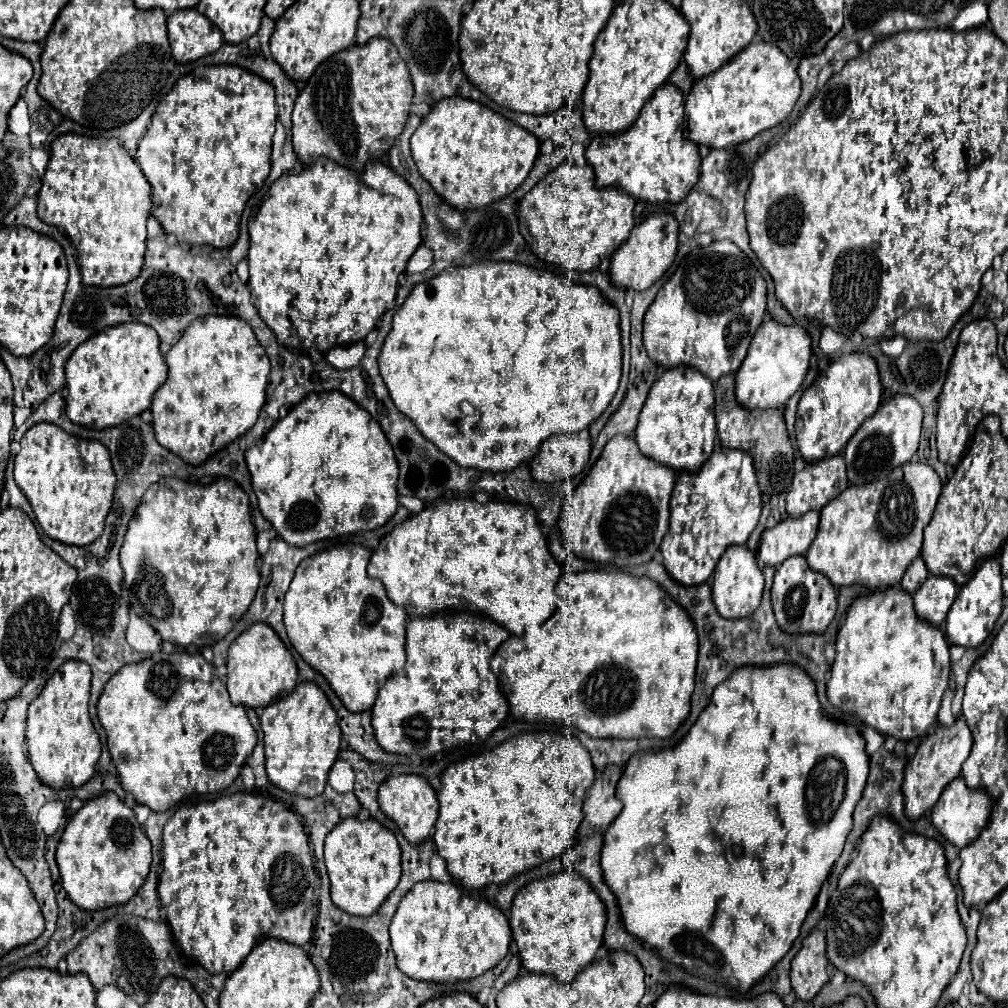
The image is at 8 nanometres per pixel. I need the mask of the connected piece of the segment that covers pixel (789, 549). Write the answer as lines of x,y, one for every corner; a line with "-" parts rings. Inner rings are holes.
810,511
810,515
802,515
802,519
784,519
772,529
766,529
756,551
760,567
778,569
788,557
806,555
816,537
818,521
820,515

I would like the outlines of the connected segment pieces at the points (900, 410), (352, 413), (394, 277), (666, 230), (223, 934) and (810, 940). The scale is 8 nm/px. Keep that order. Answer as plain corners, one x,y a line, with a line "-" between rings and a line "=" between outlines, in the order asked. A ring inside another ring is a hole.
894,395
890,401
882,403
880,409
862,423
844,449
844,461
848,469
848,483
862,485
888,477
896,467
912,461
922,429
922,407
910,395
=
340,391
310,393
294,405
262,441
246,449
246,465
262,517
274,527
276,535
292,547
306,547
314,541
378,529
392,519
398,509
398,463
394,451
370,413
=
322,157
314,165
304,167
300,175
296,173
282,175
270,187
268,199
262,203
260,211
250,223
250,253
248,253
250,281
248,285
252,293
252,303
258,309
260,317
266,321
266,325
274,331
278,343
284,347
302,347
302,349
316,347
318,351
326,353
332,347
346,347
346,345
364,341
366,335
376,327
382,313
386,311
386,305
394,301
398,277
404,273
408,259
420,247
420,243
422,243
422,209
418,207
418,195
400,175
394,175
394,171
390,171
390,167
380,161
368,163
364,173
356,173
356,171
338,167
338,163
=
652,213
638,227
632,229
630,239
612,255
610,263
610,281
620,289
644,291
654,285
674,263
678,251
678,223
670,213
=
244,791
224,795
216,801
184,805
164,827
158,895
166,903
166,921
180,949
212,975
236,971
252,947
268,937
298,947
306,945
312,939
314,917
318,913
314,899
318,885
314,853
302,821
272,797
=
814,929
804,941
802,949
792,959
792,991
800,1001
812,1001
824,983
828,983
828,959
824,933

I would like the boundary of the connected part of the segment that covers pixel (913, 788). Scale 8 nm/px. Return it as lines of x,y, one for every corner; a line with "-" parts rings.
958,719
954,725
944,727
938,725
934,733
930,733
920,745
916,755
910,759
910,763
906,765
906,773
904,773
904,785
902,785
902,793
904,793
904,811
906,817
910,821
920,819
926,811
930,811
934,807
934,803
938,801
940,793
944,791
944,787
956,779
962,771
962,763
966,761
966,757
970,755
970,747
972,747
972,733
966,725
964,719

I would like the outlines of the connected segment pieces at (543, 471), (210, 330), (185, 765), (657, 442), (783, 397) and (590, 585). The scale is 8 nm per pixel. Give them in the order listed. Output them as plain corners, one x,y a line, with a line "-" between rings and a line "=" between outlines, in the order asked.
580,431
574,435
554,435
542,443
538,455
532,459
532,477
542,483
554,483
554,481
568,481
582,473
590,457
590,435
588,431
=
206,315
184,331
166,363
168,379
154,393
150,409
156,439
186,463
202,465
256,423
266,401
268,355
244,319
=
160,651
142,663
122,667
102,689
96,711
106,731
108,751
122,789
130,793
136,803
156,813
174,807
192,793
218,793
228,789
256,747
256,731
246,717
246,709
230,703
226,685
216,677
214,665
200,653
=
674,367
664,371
642,407
636,441
640,441
638,447
646,457
674,471
698,471
712,455
716,441
714,383
700,371
694,371
694,367
=
766,319
758,335
754,335
754,343
750,343
750,355
746,355
736,373
738,403
748,409
784,409
806,377
810,355
810,335
802,327
780,325
774,319
=
560,567
560,579
558,579
558,585
556,585
556,611
552,613
550,619
546,619
546,623
542,625
532,625
532,627
524,627
522,633
518,635
510,635
510,639
500,647
500,653
496,651
494,653
494,659
492,659
492,669
498,677
498,687
500,687
500,693
508,699
508,705
510,705
510,713
514,717
518,717
520,721
526,721
526,723
562,723
562,725
570,725
570,727
576,727
580,731
584,731
586,735
590,737
624,737
624,739
638,739
638,737
670,737
676,733
676,729
682,725
682,721
688,717
690,713
690,695
694,691
694,677
696,677
696,655
698,655
698,637
696,637
696,631
694,627
690,627
690,619
686,619
686,613
680,611
680,607
676,603
672,603
672,599
666,595
666,591
662,591
662,587
658,587
658,583
654,583
652,579
646,579
646,577
632,577
628,573
606,573
606,571
582,571
582,572
569,572
561,574

